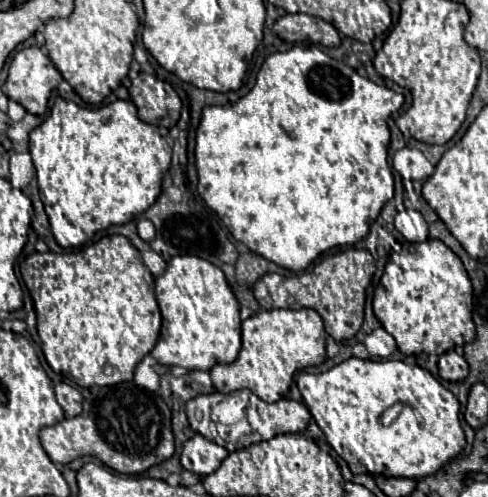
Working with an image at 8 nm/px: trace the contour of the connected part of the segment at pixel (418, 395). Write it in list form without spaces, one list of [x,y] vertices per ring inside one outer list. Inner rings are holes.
[[[348,358],[342,364],[330,368],[328,372],[320,374],[302,372],[296,382],[304,398],[304,404],[308,406],[320,430],[324,432],[328,444],[336,450],[338,456],[342,456],[348,462],[354,474],[384,474],[400,478],[430,476],[436,474],[466,444],[458,418],[460,412],[458,398],[450,390],[446,390],[428,370],[420,366],[408,366],[400,360]],[[396,402],[402,402],[404,410],[390,426],[384,426],[380,422],[380,416]]]

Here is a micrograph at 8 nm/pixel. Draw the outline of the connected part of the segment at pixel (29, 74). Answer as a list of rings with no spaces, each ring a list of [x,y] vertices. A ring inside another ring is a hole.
[[[30,46],[30,48],[22,48],[12,58],[12,64],[10,64],[10,70],[8,70],[8,78],[6,78],[6,84],[4,84],[4,94],[10,100],[22,104],[26,108],[26,112],[30,112],[34,116],[42,116],[46,112],[50,92],[60,82],[62,82],[62,76],[54,68],[54,64],[50,62],[50,58],[38,46]]]

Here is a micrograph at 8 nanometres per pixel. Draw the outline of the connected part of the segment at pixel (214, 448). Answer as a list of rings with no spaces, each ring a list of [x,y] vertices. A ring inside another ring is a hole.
[[[196,434],[184,444],[180,462],[186,470],[206,476],[206,474],[212,474],[226,456],[228,456],[228,450],[224,446],[218,446],[214,440],[202,434]]]

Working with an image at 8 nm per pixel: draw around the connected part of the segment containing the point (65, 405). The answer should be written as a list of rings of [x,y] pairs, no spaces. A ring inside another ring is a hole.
[[[60,382],[54,386],[54,392],[56,392],[56,400],[62,406],[62,410],[66,412],[66,416],[78,416],[82,412],[82,394],[74,386]]]

